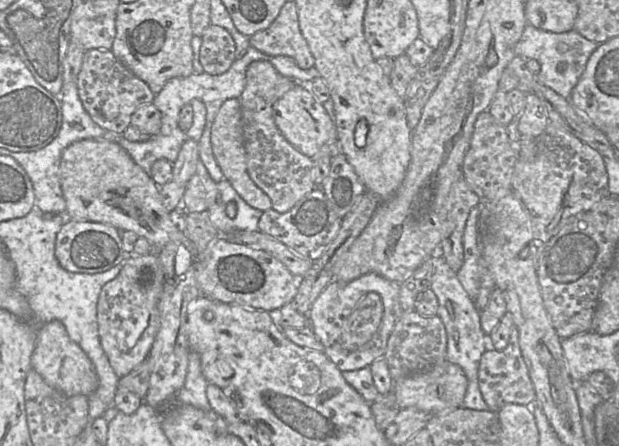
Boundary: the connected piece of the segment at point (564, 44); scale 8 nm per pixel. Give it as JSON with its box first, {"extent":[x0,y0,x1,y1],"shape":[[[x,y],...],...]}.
{"extent":[514,24,598,98],"shape":[[[527,24],[514,51],[516,56],[537,60],[541,66],[536,74],[538,80],[556,93],[569,98],[585,69],[589,56],[598,45],[574,29],[563,33],[553,33]]]}

